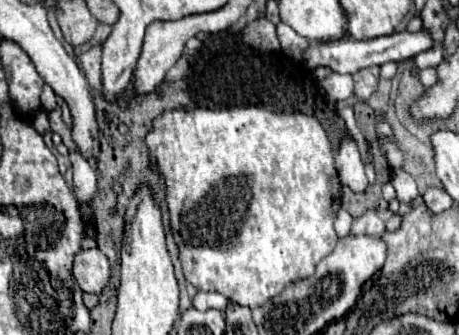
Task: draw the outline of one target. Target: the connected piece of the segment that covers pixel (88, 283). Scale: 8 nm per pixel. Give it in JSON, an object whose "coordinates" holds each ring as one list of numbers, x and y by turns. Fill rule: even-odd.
{"coordinates":[[98,248,80,250,74,258,72,274,82,292,98,294,98,290,102,290,110,280,110,264]]}

